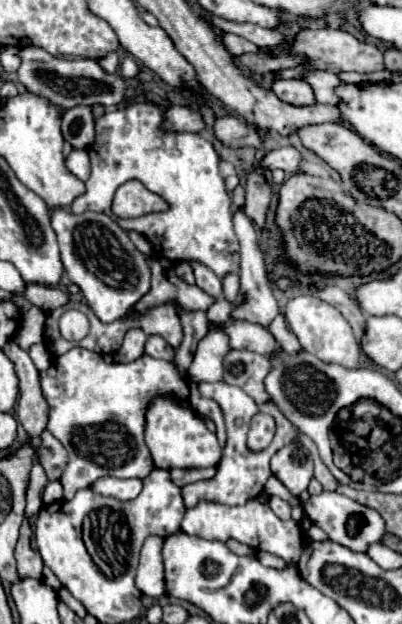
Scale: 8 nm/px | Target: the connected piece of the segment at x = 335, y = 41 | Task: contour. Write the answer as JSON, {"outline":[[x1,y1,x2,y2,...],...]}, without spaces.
{"outline":[[324,28,324,30,302,30,294,42,294,46,290,46,290,52,298,52,298,54,306,54,310,58,310,64,302,64,296,68,286,68,280,70,278,76,280,78,300,78,302,72,312,66,318,70,330,70,330,72,340,72,340,70,354,70,354,72,376,72,376,70,384,70,384,56,382,52,368,42,360,42,356,40,352,34,342,32,342,30,332,30,332,28]]}

